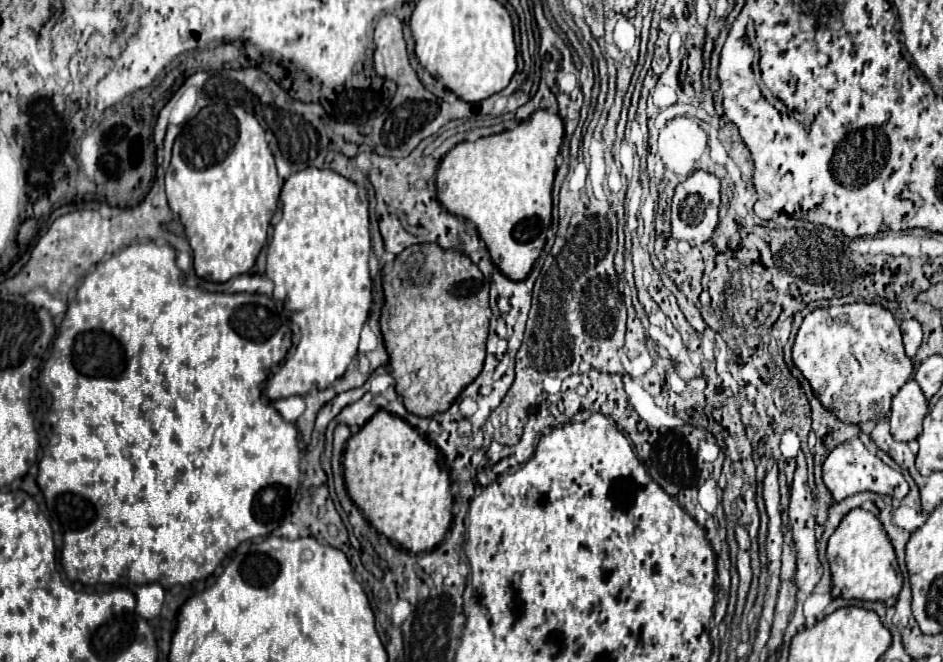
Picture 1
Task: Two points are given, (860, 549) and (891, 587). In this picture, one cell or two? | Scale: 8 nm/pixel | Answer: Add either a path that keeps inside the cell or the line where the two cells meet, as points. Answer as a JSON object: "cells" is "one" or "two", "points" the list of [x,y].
{"cells":"one","points":[[891,582]]}

